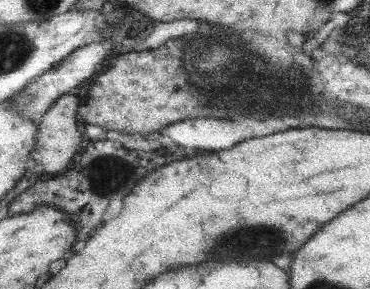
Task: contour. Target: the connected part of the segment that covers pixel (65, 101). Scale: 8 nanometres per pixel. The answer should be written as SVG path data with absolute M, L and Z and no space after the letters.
M62 94L56 101L53 101L42 116L36 118L37 140L30 152L30 157L31 161L42 165L46 173L64 171L76 153L76 145L82 139L76 128L78 127L76 125L78 101L80 101L78 97L72 94Z

